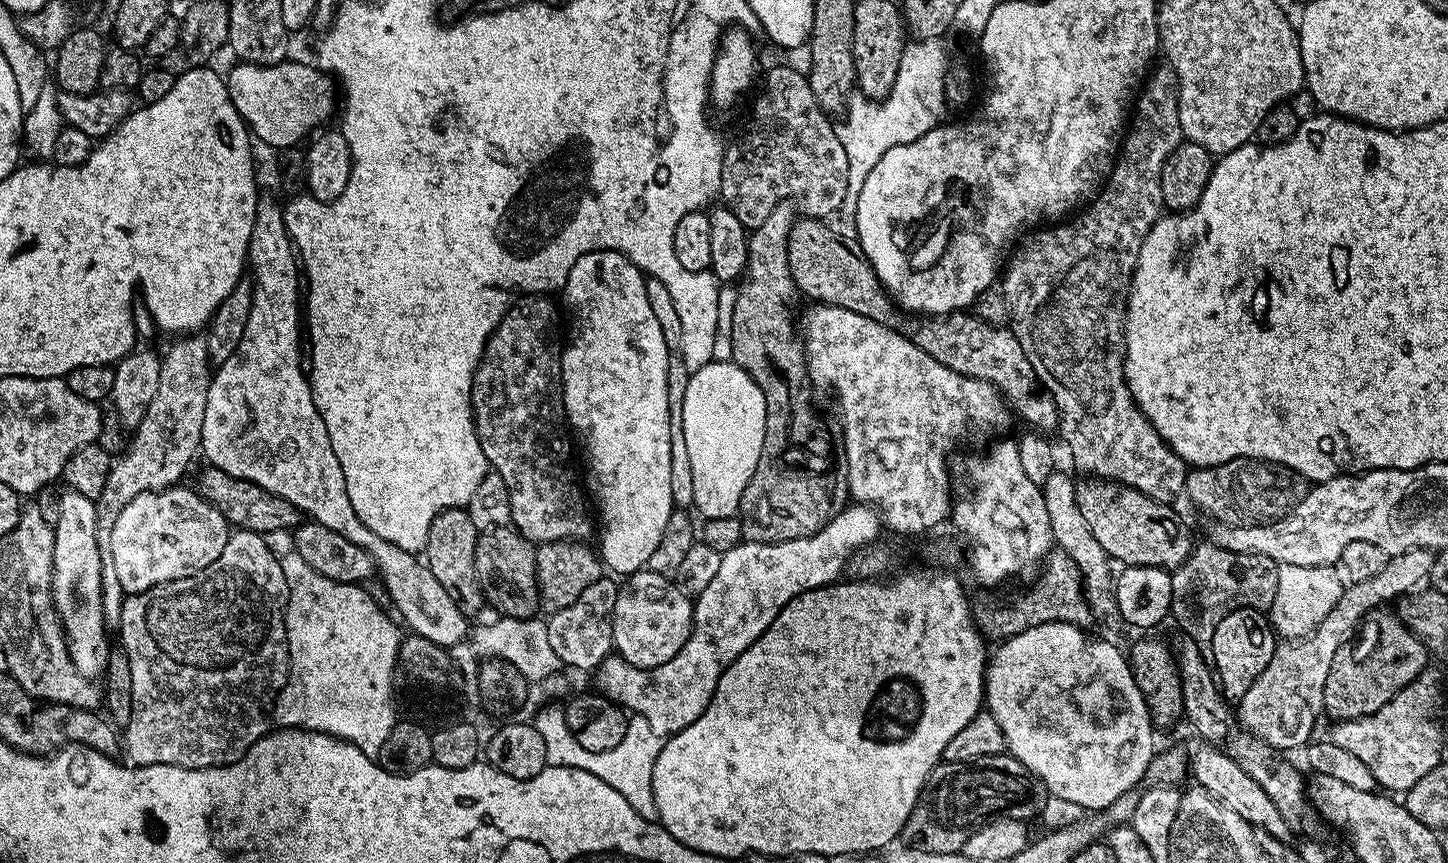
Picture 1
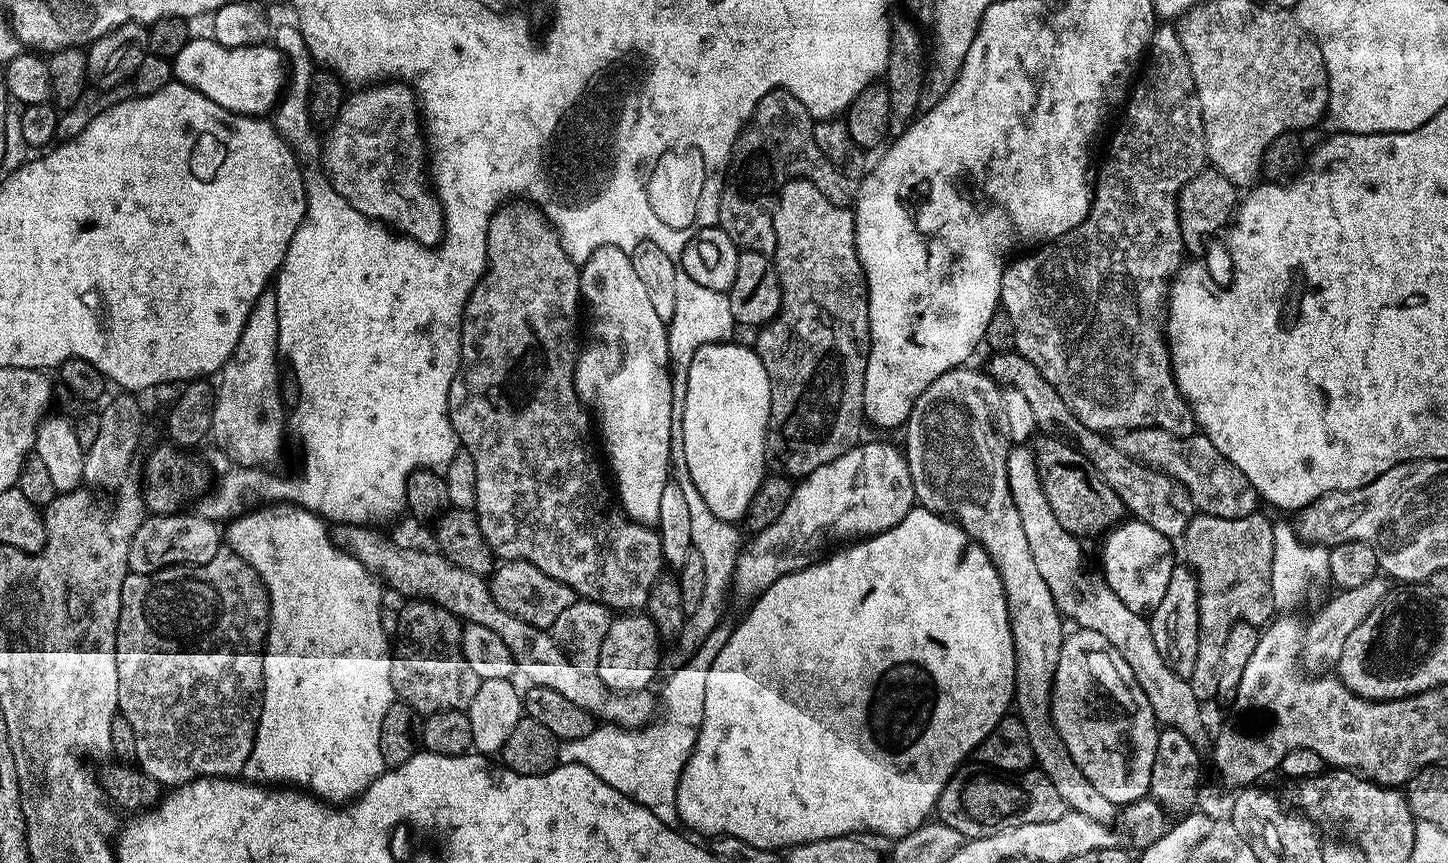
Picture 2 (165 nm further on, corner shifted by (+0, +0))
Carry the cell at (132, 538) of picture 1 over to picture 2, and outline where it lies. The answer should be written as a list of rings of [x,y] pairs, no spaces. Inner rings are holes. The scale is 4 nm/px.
[[[175,514],[149,515],[138,526],[128,547],[128,571],[143,576],[162,568],[195,566],[210,562],[222,551],[222,532],[215,523],[198,514],[193,516],[174,516]]]

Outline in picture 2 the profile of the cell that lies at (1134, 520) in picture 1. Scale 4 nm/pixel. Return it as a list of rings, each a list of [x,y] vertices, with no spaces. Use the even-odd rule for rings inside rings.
[[[1044,434],[1035,441],[1034,451],[1046,500],[1050,502],[1050,510],[1054,510],[1062,530],[1071,532],[1077,538],[1084,538],[1087,532],[1107,533],[1125,519],[1126,509],[1122,498],[1110,490],[1098,470],[1094,470],[1091,462],[1067,440]]]

